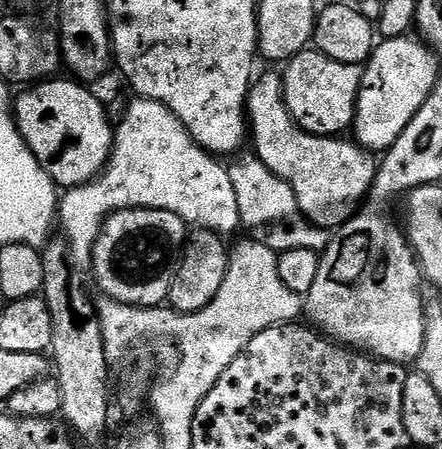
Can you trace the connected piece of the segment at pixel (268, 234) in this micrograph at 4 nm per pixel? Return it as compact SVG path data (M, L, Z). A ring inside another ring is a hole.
M236 156L228 168L238 202L241 227L246 230L248 238L278 253L287 249L311 249L318 253L325 251L332 239L332 232L328 228L316 226L306 218L299 209L294 190L285 181L270 173L259 159L243 156Z

